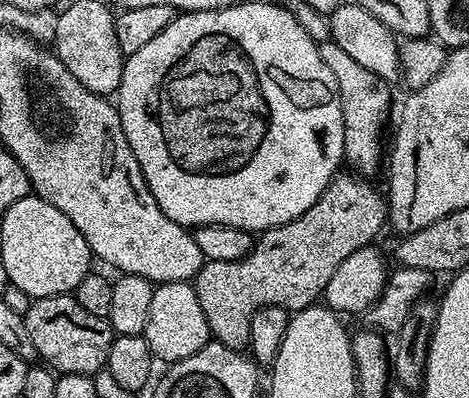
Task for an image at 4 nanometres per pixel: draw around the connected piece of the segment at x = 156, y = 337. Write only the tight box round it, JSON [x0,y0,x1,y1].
[141,281,212,363]

